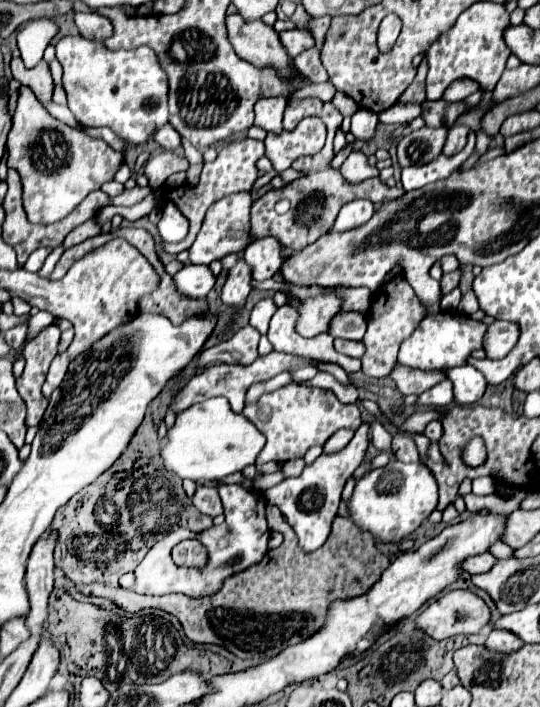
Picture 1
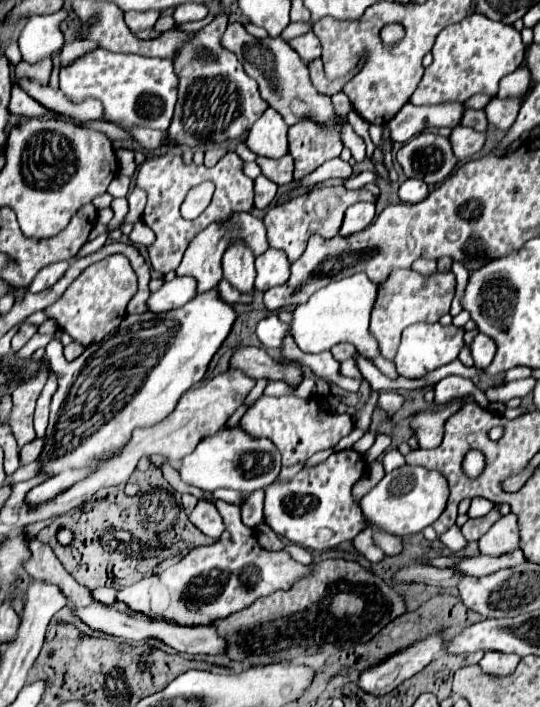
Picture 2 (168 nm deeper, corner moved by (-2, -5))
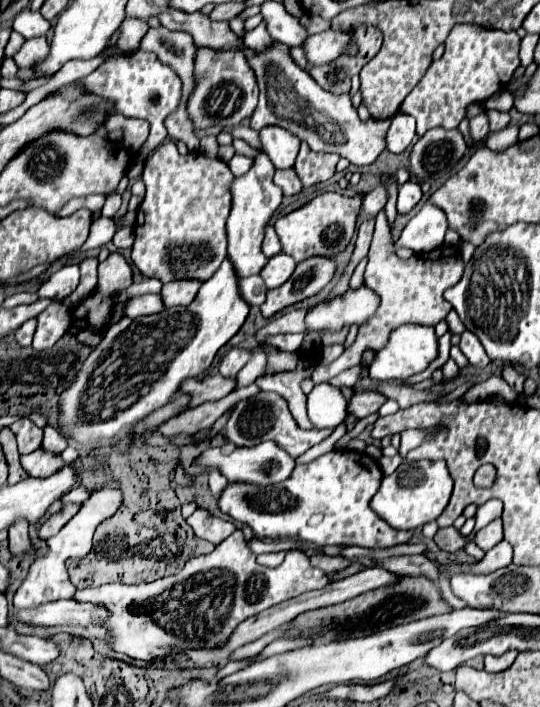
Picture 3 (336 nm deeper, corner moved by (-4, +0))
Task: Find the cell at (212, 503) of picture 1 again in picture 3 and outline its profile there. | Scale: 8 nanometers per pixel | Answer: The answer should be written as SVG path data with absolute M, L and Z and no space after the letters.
M196 508L196 512L186 522L192 526L192 530L198 538L204 538L212 544L220 544L224 538L228 538L236 530L236 526L230 520L212 516L204 508Z

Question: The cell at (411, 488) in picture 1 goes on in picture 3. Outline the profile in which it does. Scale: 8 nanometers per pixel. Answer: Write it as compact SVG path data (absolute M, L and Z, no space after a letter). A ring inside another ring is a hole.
M404 460L390 476L384 476L370 506L392 528L414 530L418 526L424 526L424 524L436 520L448 506L450 494L452 494L452 478L448 474L448 466L444 460L436 460L436 462L432 462L432 460L420 460L420 462ZM400 522L422 522L422 524L400 524Z

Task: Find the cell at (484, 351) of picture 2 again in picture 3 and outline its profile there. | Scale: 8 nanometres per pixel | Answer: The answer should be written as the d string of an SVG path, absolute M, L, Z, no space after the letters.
M470 330L462 332L462 340L460 340L460 350L464 352L464 356L470 360L472 366L478 368L486 368L490 364L490 358L482 346L482 342L476 338L476 334L472 334Z

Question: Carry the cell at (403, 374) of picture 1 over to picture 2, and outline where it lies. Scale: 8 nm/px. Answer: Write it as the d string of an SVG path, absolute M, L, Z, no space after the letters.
M382 391L380 399L378 399L378 407L384 409L388 415L392 415L394 411L400 409L400 405L404 403L404 397L394 393L394 391Z

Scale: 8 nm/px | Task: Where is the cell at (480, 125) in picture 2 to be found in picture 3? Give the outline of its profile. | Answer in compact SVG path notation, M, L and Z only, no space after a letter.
M486 110L486 116L490 120L490 130L492 132L506 128L508 122L510 122L510 116L506 112L500 112L500 110Z

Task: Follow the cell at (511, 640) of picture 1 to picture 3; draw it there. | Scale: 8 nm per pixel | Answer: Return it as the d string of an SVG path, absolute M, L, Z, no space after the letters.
M510 650L510 652L502 654L502 656L486 656L484 670L488 670L488 672L502 672L502 670L512 666L516 656L518 656L518 650Z

